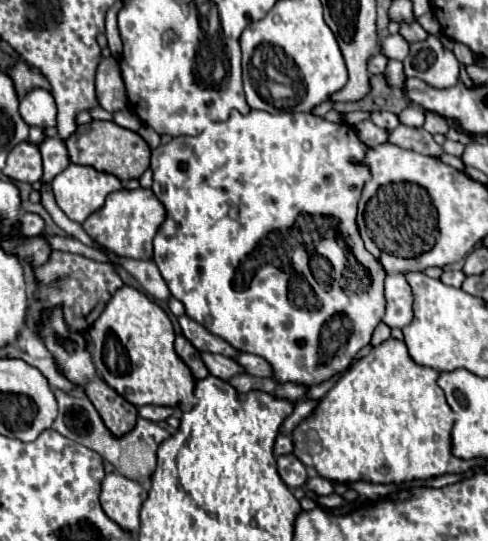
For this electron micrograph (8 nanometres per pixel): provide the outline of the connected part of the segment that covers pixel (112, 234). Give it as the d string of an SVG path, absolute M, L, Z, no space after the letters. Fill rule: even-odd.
M138 188L138 190L112 192L106 198L104 208L94 212L82 226L98 244L120 256L136 260L152 260L152 238L160 224L162 224L162 204L158 202L158 198L154 198L152 190Z

